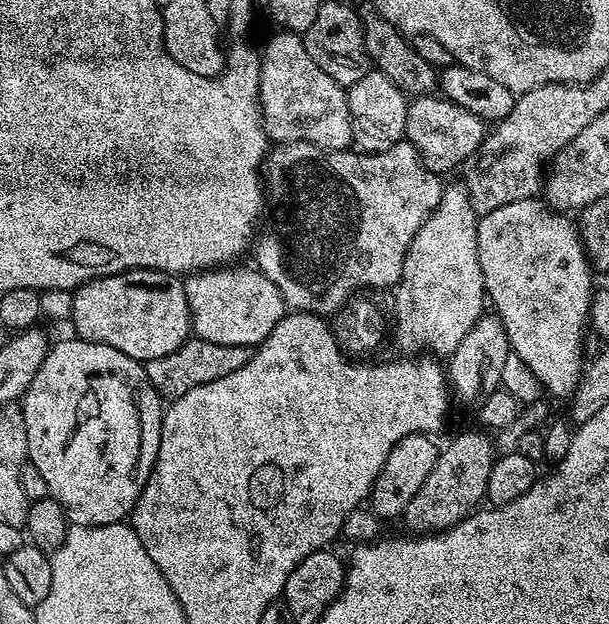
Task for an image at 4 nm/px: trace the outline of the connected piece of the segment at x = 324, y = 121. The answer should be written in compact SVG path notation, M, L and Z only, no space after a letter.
M275 31L267 41L267 46L262 46L261 79L259 80L259 107L263 110L263 130L267 132L272 142L288 145L304 141L328 151L332 149L346 150L347 145L353 141L353 126L351 112L347 102L347 90L336 83L332 77L325 75L321 67L309 55L304 38L297 33Z

